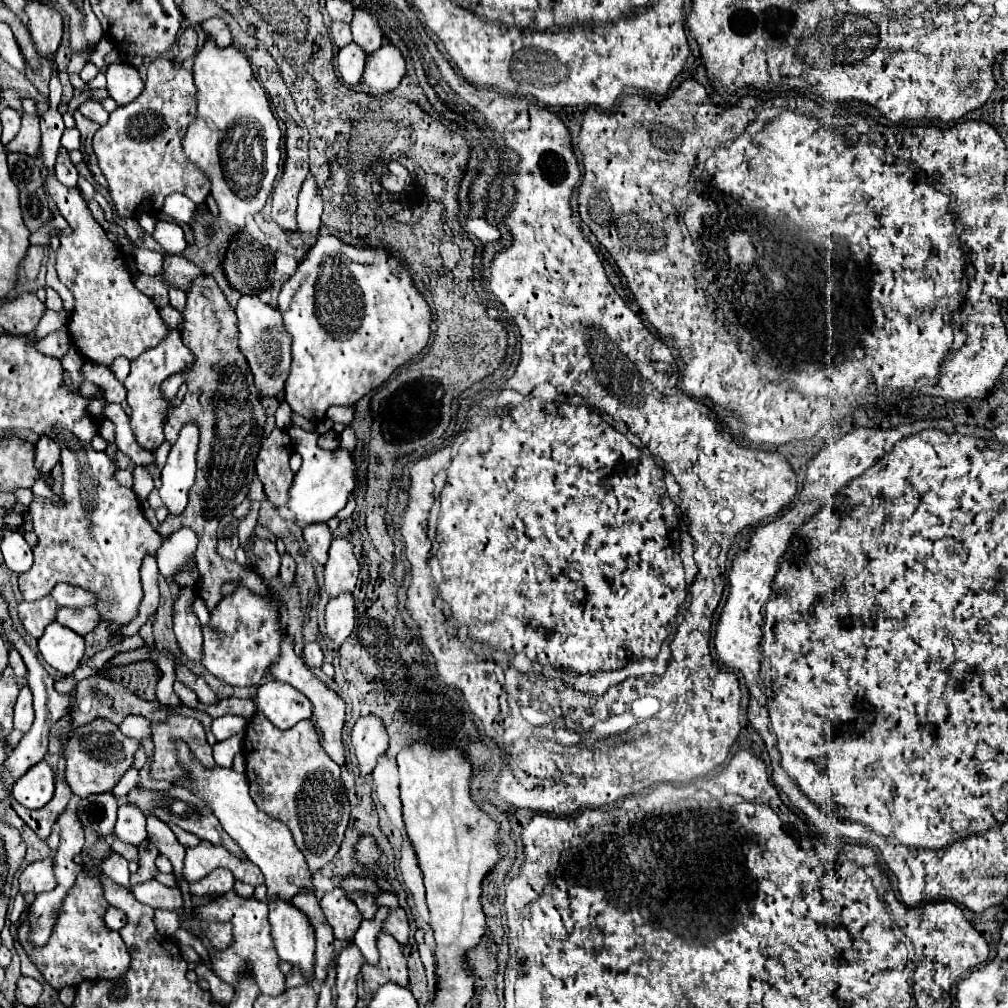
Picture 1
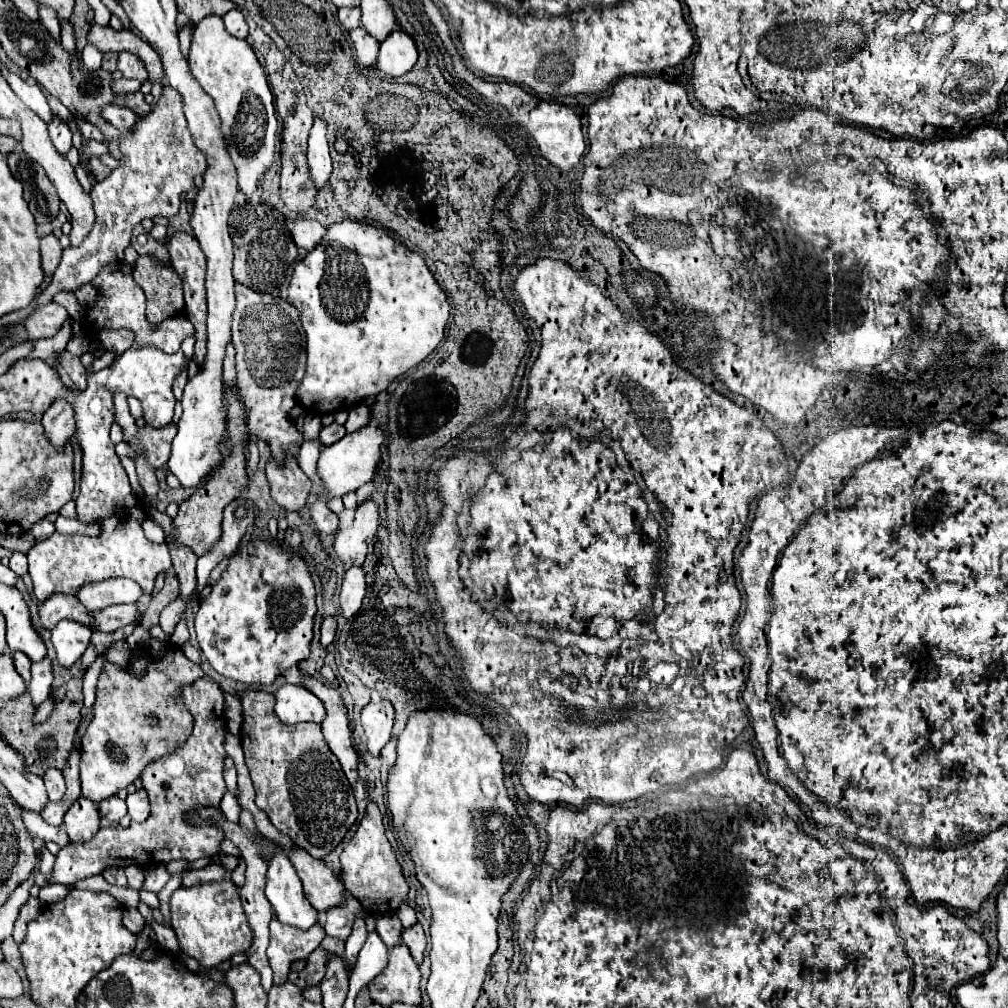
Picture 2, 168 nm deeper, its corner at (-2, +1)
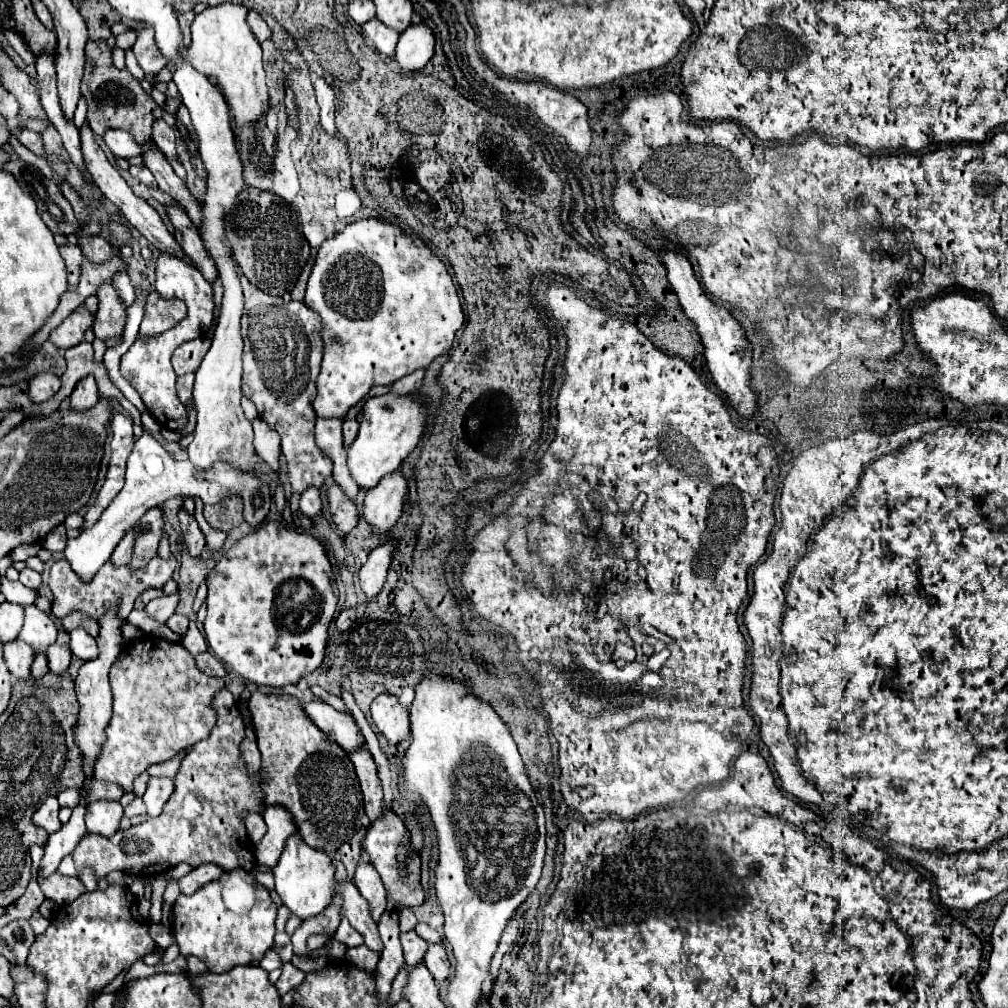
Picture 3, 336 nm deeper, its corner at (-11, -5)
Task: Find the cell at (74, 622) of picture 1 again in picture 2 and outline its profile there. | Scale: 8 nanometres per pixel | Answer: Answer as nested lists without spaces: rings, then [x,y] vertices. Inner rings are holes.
[[[113,605],[113,607],[107,607],[103,609],[101,613],[93,613],[95,617],[95,629],[97,631],[117,631],[119,627],[125,627],[125,625],[139,625],[141,623],[141,613],[137,611],[135,605]]]

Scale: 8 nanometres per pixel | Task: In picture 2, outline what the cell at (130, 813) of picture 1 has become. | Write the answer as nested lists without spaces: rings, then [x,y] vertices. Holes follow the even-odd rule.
[[[139,789],[139,791],[131,793],[131,795],[127,795],[127,807],[129,807],[129,817],[133,821],[139,821],[139,823],[145,821],[149,817],[149,813],[151,813],[149,797],[147,797],[145,789]]]

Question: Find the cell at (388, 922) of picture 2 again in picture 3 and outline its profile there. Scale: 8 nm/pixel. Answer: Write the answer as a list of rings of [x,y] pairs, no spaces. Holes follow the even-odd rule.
[[[414,931],[400,933],[400,943],[404,947],[404,959],[408,967],[414,967],[414,963],[422,961],[422,955],[426,951],[426,941],[420,939]]]

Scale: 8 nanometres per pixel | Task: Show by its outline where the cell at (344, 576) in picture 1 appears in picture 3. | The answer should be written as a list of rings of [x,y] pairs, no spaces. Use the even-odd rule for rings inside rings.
[[[400,473],[386,475],[374,489],[366,491],[364,521],[380,537],[386,537],[390,527],[402,513],[402,501],[406,495],[406,479]]]

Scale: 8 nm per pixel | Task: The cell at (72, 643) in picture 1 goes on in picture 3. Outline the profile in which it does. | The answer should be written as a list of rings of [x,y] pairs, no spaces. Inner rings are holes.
[[[76,627],[74,631],[70,631],[70,649],[82,661],[96,659],[96,655],[98,655],[94,637],[90,637],[82,627]]]

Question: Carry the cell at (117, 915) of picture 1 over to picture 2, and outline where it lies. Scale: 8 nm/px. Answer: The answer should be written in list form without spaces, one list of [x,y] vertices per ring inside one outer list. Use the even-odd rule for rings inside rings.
[[[127,909],[125,917],[123,917],[123,925],[131,931],[131,933],[141,933],[145,927],[145,919],[141,917],[141,913],[137,909]]]

